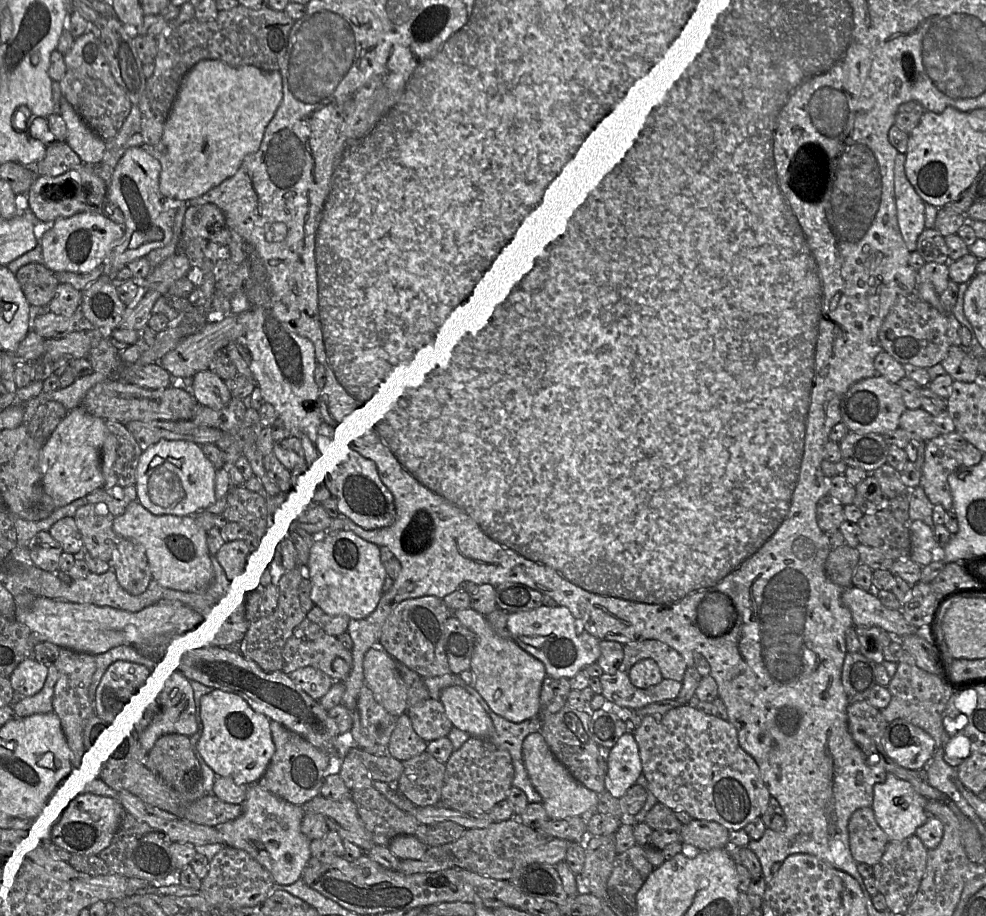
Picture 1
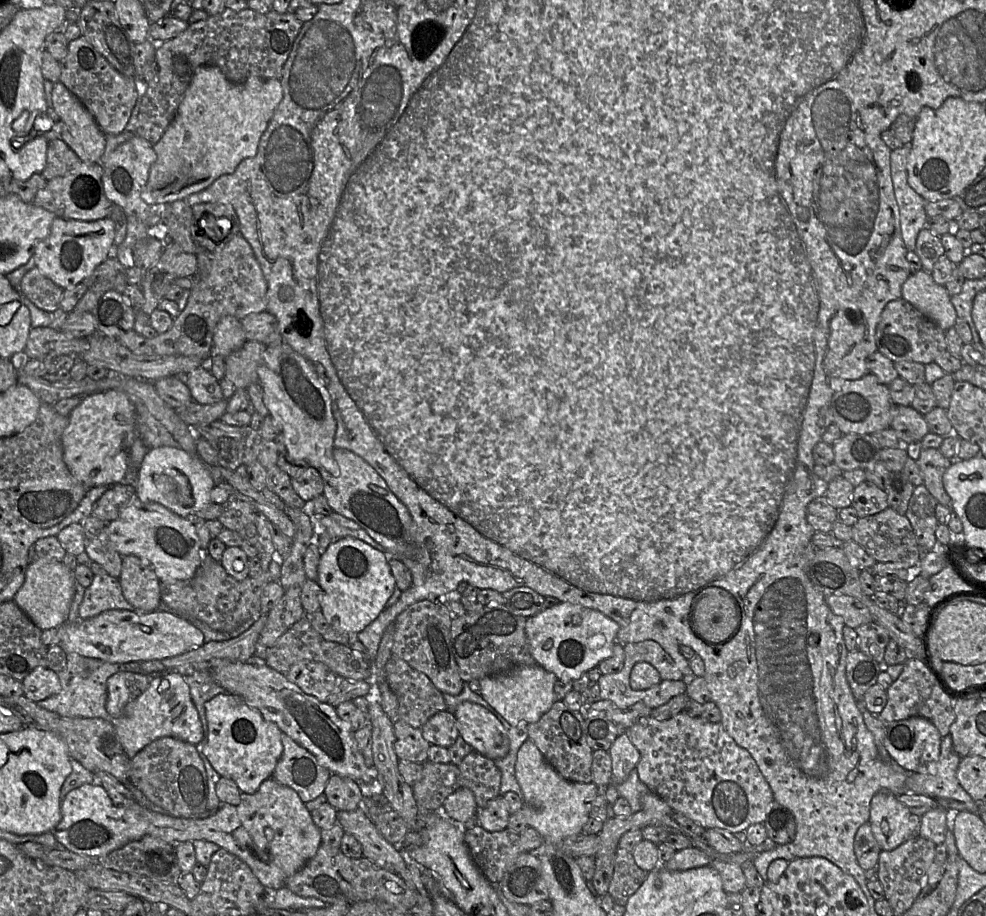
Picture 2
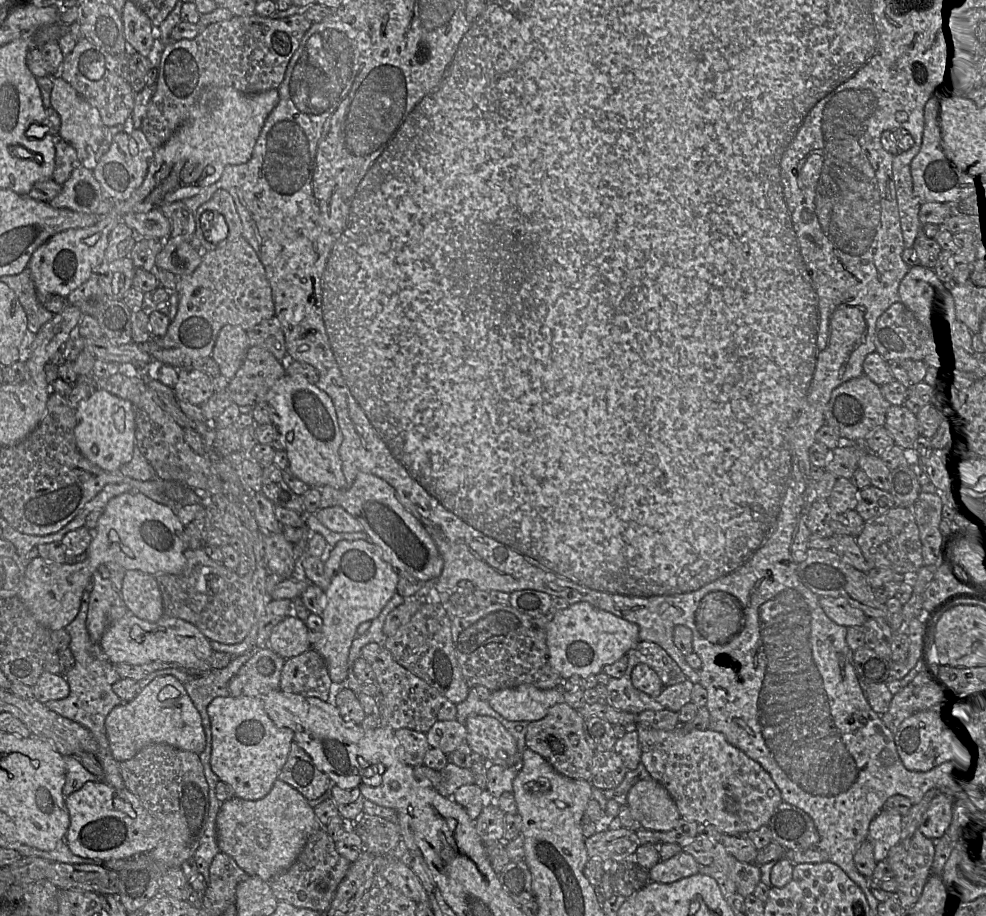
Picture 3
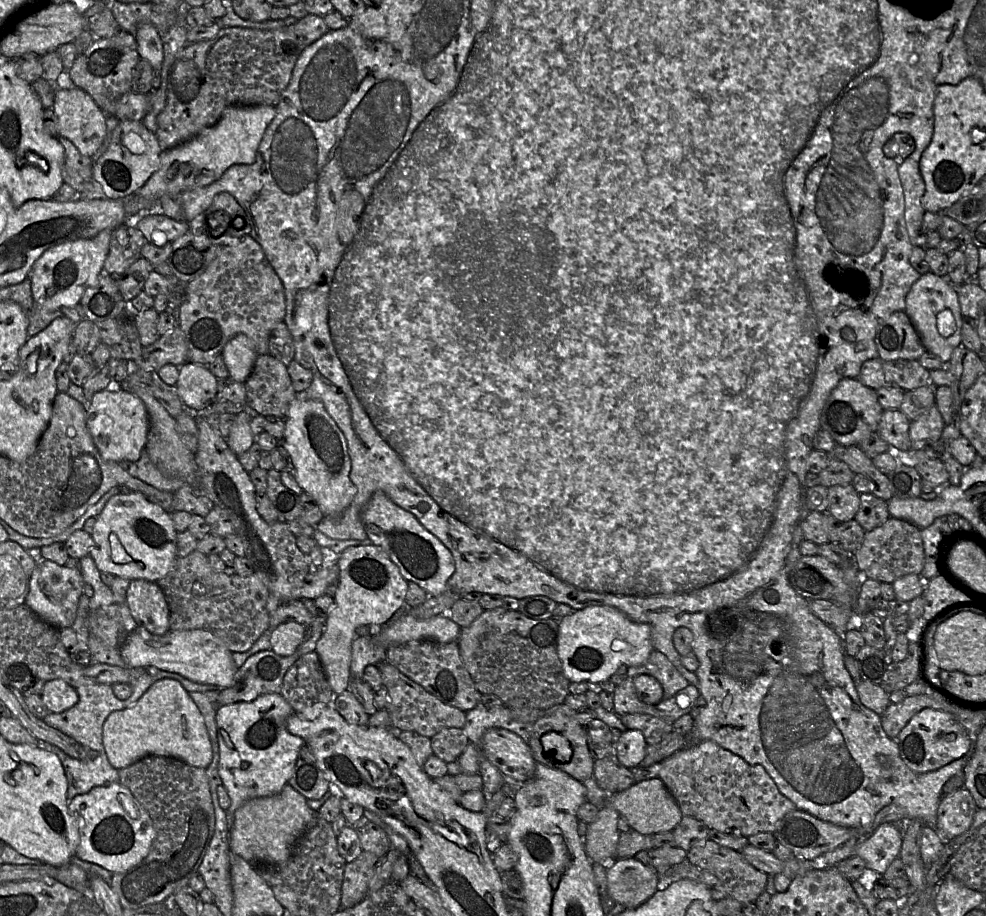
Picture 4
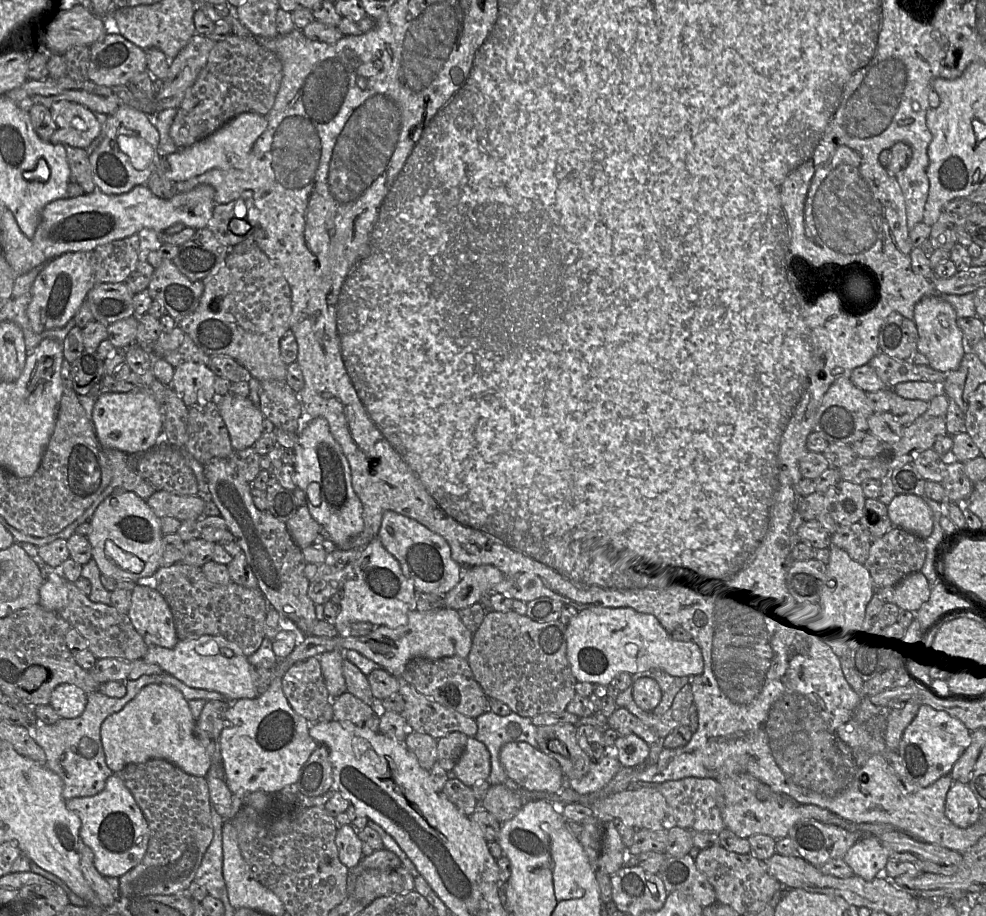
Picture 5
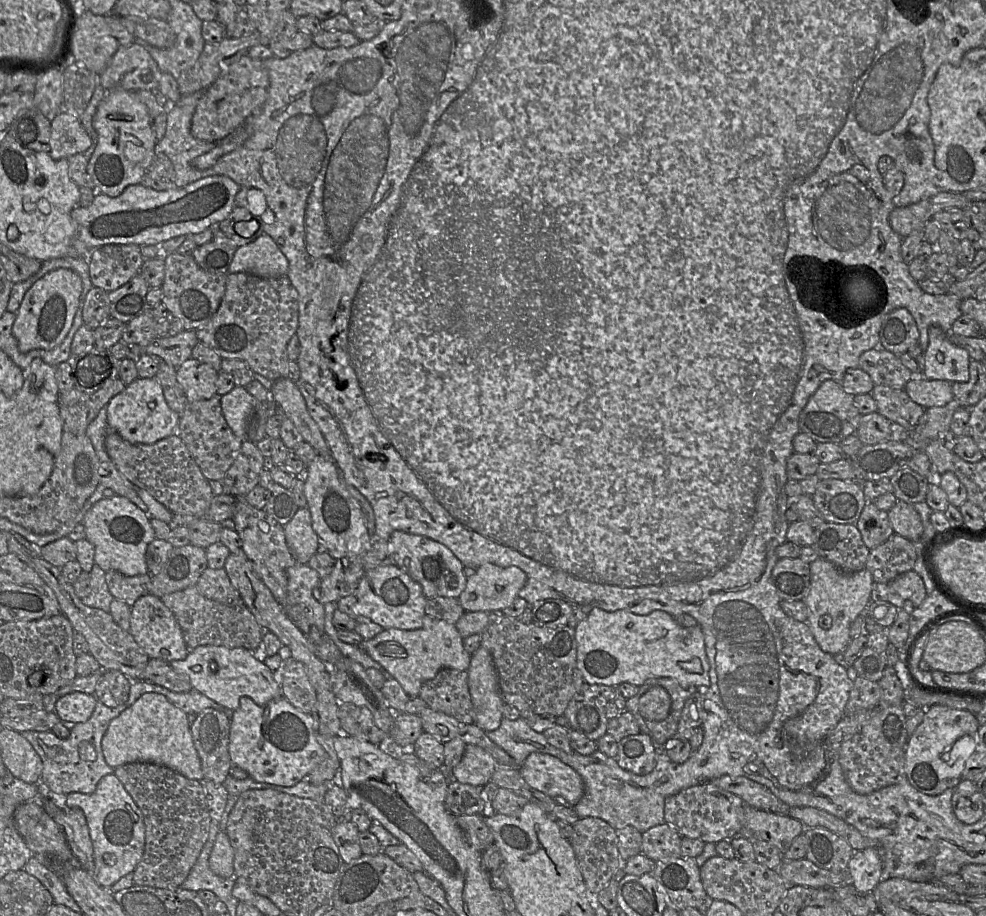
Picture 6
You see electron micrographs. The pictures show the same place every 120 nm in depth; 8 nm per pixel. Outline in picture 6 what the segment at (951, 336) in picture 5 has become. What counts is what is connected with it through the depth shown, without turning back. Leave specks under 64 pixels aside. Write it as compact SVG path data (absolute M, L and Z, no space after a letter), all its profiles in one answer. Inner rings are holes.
M930 326L928 330L929 343L923 352L922 376L928 380L945 380L951 384L954 382L967 382L970 377L970 355L967 350L956 346L949 339L949 333L944 332L938 326Z

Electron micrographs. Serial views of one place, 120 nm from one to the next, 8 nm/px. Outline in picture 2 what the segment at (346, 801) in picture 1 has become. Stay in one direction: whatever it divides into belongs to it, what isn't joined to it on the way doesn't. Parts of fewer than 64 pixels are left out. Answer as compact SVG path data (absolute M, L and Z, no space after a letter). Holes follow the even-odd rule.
M362 808L338 811L337 823L345 833L353 835L359 841L365 858L393 873L404 872L409 863L408 857L379 833Z

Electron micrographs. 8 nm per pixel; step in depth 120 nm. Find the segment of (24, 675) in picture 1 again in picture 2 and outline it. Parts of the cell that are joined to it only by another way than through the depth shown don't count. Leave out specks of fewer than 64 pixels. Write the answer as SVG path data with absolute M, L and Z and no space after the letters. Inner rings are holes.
M36 667L21 682L24 696L35 703L61 691L58 674L48 667Z

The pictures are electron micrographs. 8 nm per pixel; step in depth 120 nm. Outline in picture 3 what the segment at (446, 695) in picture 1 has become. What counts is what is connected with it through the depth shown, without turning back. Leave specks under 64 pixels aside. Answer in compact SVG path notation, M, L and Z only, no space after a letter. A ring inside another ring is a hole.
M474 715L468 717L465 727L466 742L469 747L489 764L510 767L518 761L517 742L497 719L490 716Z

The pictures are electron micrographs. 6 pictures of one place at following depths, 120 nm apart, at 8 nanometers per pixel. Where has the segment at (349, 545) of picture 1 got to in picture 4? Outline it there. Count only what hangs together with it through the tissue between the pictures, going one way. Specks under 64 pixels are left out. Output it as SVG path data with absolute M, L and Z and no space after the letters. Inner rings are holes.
M376 545L345 549L338 557L338 584L333 607L315 651L335 695L347 690L351 679L351 648L356 629L362 625L383 627L404 606L408 581L387 553Z

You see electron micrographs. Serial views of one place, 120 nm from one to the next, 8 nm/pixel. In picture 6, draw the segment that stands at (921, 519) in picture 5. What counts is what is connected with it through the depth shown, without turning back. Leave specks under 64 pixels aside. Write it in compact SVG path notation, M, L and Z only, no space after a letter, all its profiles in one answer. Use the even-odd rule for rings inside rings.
M898 500L888 511L888 518L894 533L912 542L919 542L923 525L914 505Z

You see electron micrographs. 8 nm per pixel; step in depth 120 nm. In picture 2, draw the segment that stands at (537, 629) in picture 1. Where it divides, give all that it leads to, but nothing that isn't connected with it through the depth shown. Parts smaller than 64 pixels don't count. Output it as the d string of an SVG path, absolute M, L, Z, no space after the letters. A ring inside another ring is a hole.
M560 602L532 617L527 617L525 625L530 653L536 664L554 673L557 679L563 681L575 681L593 667L598 666L601 661L610 658L613 653L613 645L618 642L616 640L618 630L618 624L600 611L569 602Z

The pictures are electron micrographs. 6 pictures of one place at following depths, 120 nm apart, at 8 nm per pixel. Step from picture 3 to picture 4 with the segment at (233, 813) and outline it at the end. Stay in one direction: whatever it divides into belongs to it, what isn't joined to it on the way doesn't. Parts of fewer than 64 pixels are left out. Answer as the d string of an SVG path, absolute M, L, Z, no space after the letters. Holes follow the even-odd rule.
M289 783L278 794L269 797L253 798L244 802L235 811L235 819L230 831L229 849L249 863L263 864L269 867L278 867L286 863L293 854L294 847L302 834L320 817L312 810L307 799L296 791Z

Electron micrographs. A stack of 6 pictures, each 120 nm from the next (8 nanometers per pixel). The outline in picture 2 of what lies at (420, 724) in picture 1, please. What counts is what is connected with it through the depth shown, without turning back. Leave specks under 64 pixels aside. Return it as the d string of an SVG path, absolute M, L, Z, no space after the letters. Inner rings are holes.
M448 710L433 715L421 727L423 737L432 745L449 748L459 737L457 722Z

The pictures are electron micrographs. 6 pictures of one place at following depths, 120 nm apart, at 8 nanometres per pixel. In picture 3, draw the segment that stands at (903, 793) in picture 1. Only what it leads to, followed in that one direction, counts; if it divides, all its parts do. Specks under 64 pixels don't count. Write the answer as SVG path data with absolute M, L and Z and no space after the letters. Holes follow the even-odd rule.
M883 808L872 820L869 837L874 847L874 857L885 861L890 850L901 841L903 816L894 809Z

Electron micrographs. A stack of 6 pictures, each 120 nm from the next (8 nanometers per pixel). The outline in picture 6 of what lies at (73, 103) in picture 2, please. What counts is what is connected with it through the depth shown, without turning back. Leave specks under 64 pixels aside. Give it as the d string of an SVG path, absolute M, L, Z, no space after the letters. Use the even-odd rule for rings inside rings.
M63 110L52 120L49 154L54 160L83 154L91 143L92 140L82 126L80 117Z

